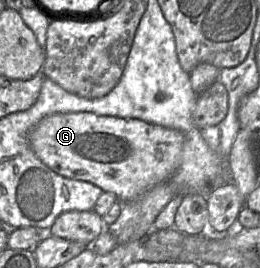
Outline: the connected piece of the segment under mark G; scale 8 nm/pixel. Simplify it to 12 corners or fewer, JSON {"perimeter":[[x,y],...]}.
{"perimeter":[[52,114],[30,132],[57,174],[122,203],[178,169],[184,135],[139,119]]}

